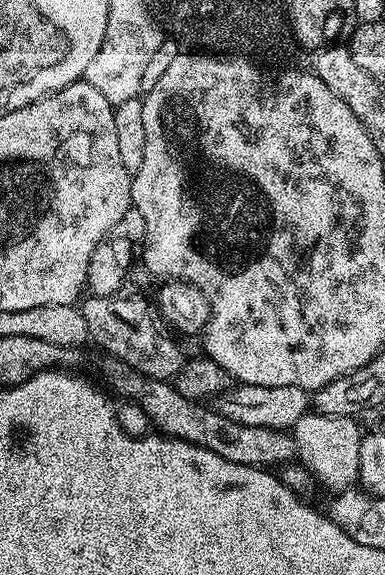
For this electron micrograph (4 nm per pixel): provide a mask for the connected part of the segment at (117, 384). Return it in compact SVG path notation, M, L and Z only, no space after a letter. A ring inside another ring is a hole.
M105 356L103 360L103 384L117 398L129 397L130 400L137 401L141 411L160 428L157 430L163 436L177 437L179 441L206 447L206 451L214 451L214 455L222 455L222 459L230 459L230 463L242 463L265 471L275 470L297 460L296 444L291 432L234 423L234 419L226 419L226 415L222 415L216 408L186 399L186 395L177 391L175 384L153 377L143 377L126 363L117 361L115 357Z

